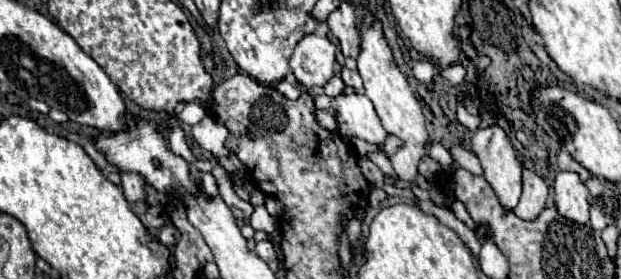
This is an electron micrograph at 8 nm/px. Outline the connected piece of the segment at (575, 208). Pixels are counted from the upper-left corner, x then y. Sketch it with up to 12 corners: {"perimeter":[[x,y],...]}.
{"perimeter":[[577,173],[555,177],[555,207],[575,223],[589,221],[587,187]]}

